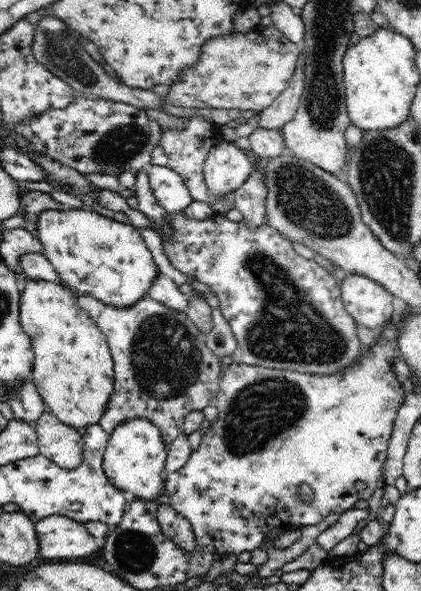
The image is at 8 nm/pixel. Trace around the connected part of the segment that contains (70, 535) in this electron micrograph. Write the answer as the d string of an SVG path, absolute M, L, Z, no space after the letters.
M51 515L35 522L36 542L41 558L79 558L99 550L102 544L82 522Z

